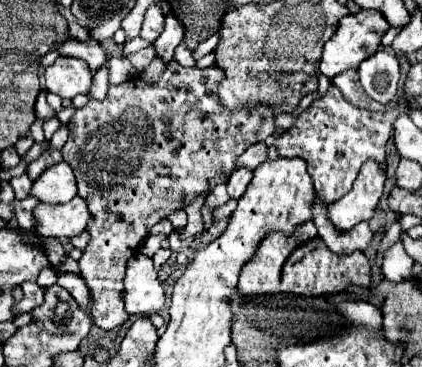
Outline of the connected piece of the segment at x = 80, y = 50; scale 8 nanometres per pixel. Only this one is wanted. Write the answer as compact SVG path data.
M65 38L65 42L55 46L55 50L61 56L73 56L73 58L85 60L93 72L105 64L105 52L103 52L103 48L101 48L101 44L97 40L77 42L77 40L67 40Z

